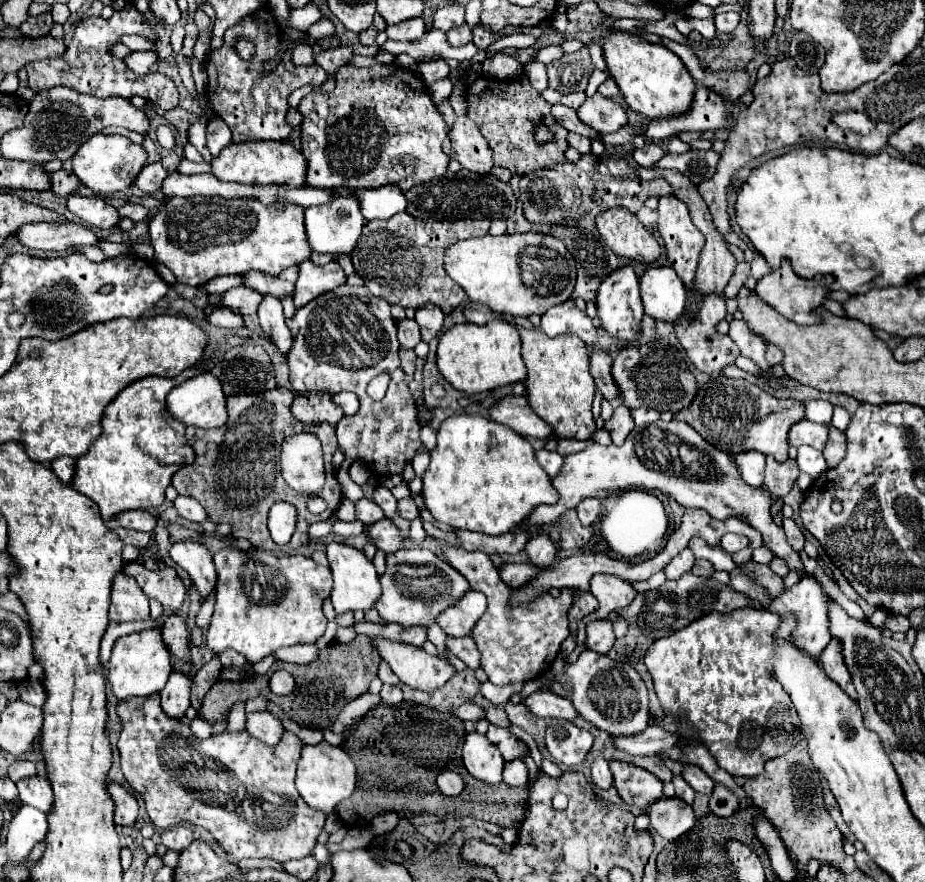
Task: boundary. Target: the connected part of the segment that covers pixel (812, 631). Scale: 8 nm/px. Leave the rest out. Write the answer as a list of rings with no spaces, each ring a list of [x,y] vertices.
[[[804,574],[804,578],[798,584],[794,584],[782,596],[774,598],[774,602],[770,604],[772,612],[778,612],[780,616],[782,614],[792,614],[796,618],[796,628],[790,634],[790,644],[800,648],[806,656],[816,658],[818,664],[820,664],[820,656],[822,656],[824,648],[832,640],[830,632],[828,632],[828,608],[826,608],[828,600],[830,600],[830,596],[820,588],[820,584],[812,576]]]

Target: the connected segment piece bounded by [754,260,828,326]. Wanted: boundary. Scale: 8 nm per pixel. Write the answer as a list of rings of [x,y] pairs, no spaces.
[[[782,260],[782,266],[778,270],[772,270],[770,274],[766,274],[764,278],[758,280],[754,292],[758,294],[758,298],[762,298],[768,306],[772,306],[778,314],[782,314],[786,320],[792,320],[796,324],[818,324],[820,318],[812,314],[812,310],[816,306],[820,306],[822,298],[826,298],[826,288],[824,288],[824,282],[814,278],[814,280],[804,280],[804,278],[798,278],[794,274],[794,270],[790,268],[790,262]]]

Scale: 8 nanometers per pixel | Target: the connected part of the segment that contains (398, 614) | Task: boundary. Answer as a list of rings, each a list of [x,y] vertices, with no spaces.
[[[398,550],[386,556],[386,572],[380,576],[382,594],[376,602],[376,610],[382,620],[398,622],[402,626],[426,626],[434,618],[462,598],[470,584],[450,564],[442,562],[432,550]]]

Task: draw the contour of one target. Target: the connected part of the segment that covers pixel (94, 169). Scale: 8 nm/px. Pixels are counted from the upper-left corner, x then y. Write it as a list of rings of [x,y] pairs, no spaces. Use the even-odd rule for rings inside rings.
[[[94,134],[90,140],[86,140],[78,152],[74,154],[74,174],[82,180],[84,186],[92,188],[96,194],[114,194],[126,190],[134,178],[140,174],[140,170],[146,166],[148,152],[144,146],[130,142],[124,136],[104,136]]]

